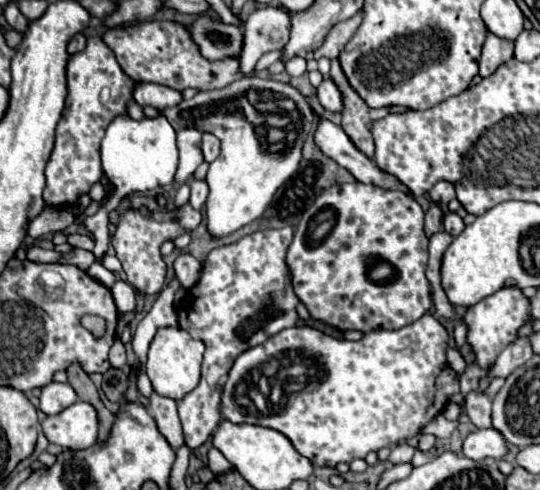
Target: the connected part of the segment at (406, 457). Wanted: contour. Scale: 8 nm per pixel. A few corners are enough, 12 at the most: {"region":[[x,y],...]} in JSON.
{"region":[[409,444],[391,448],[389,462],[411,462],[415,448]]}

